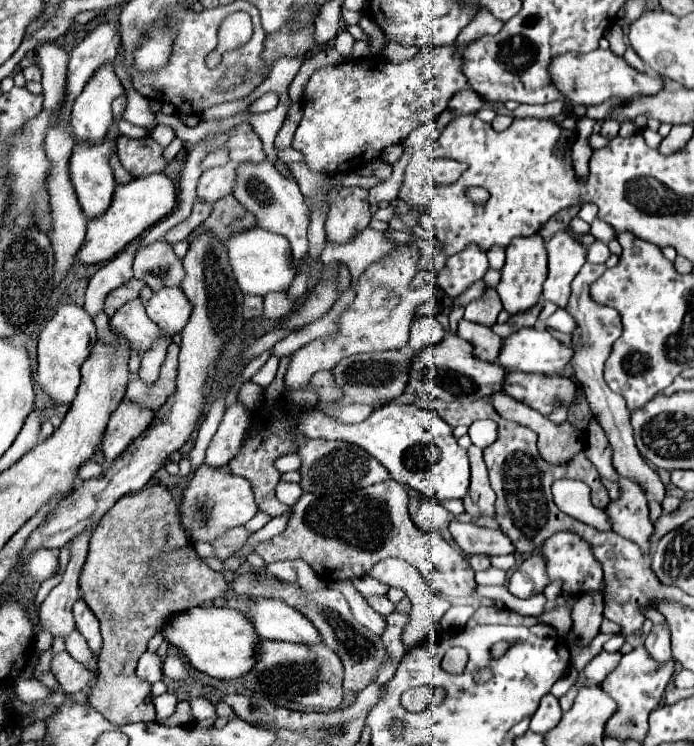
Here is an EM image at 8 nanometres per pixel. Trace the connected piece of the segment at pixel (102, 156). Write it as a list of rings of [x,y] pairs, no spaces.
[[[118,97],[114,99],[112,103],[114,107],[114,125],[110,127],[106,139],[102,145],[74,145],[74,151],[72,151],[72,157],[70,157],[70,179],[72,179],[72,185],[76,189],[76,197],[78,197],[78,203],[84,211],[84,215],[88,219],[96,219],[100,215],[104,215],[112,203],[112,193],[116,189],[116,181],[114,181],[114,175],[112,175],[112,169],[108,165],[108,157],[110,153],[114,151],[116,147],[116,137],[120,135],[118,127],[116,127],[116,121],[122,119],[122,111],[126,107],[126,97]]]

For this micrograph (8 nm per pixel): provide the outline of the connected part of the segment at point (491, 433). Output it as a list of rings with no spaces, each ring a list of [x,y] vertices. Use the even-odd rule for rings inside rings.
[[[478,419],[468,427],[468,435],[476,447],[484,449],[496,441],[498,423],[494,419]]]

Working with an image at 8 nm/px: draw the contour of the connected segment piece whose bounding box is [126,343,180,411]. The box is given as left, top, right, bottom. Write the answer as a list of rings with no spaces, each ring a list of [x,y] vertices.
[[[170,343],[168,355],[160,367],[160,377],[154,383],[146,383],[142,379],[134,379],[126,387],[126,397],[128,399],[138,399],[144,407],[158,410],[168,399],[170,393],[174,393],[176,385],[176,367],[178,367],[178,353],[180,347],[176,343]]]

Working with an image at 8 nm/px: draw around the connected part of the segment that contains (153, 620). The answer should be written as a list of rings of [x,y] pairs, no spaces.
[[[164,485],[144,487],[128,497],[122,497],[102,517],[100,525],[92,531],[88,557],[80,573],[80,591],[86,605],[98,617],[104,639],[102,649],[98,653],[96,683],[90,687],[88,695],[90,707],[94,707],[114,725],[154,721],[156,711],[152,705],[150,683],[144,683],[136,677],[136,663],[146,651],[150,637],[154,637],[172,615],[202,605],[206,601],[214,601],[228,591],[224,575],[212,571],[190,545],[190,541],[186,541],[186,533],[178,521],[178,507]]]

